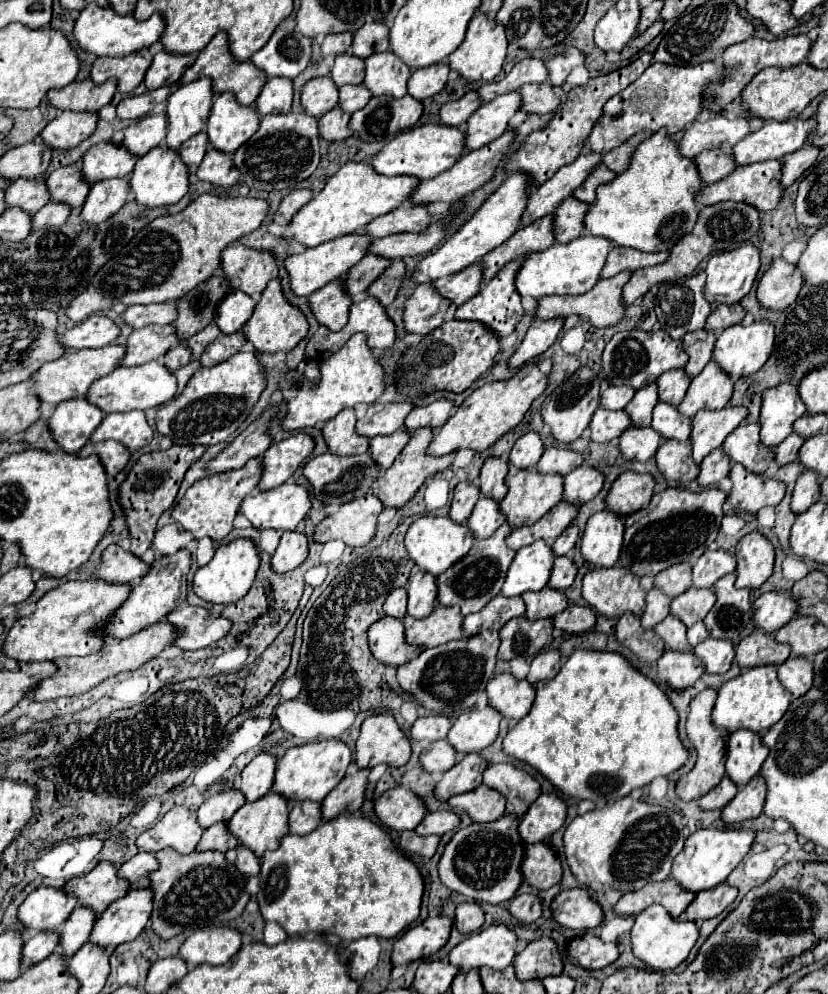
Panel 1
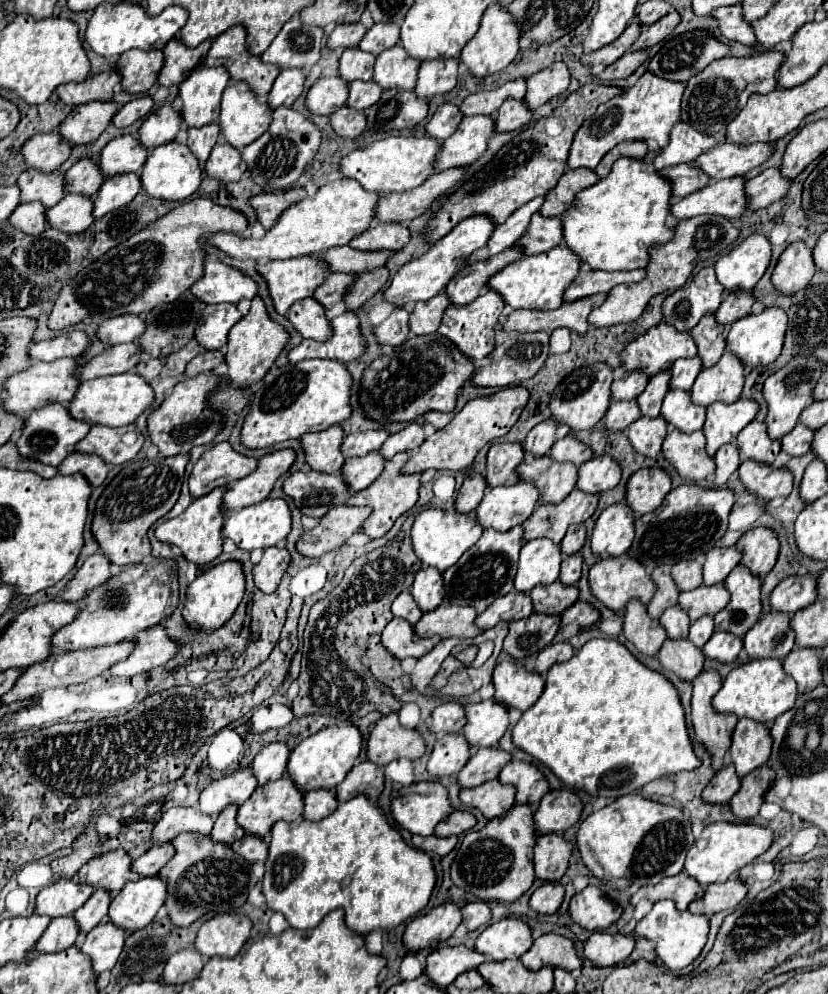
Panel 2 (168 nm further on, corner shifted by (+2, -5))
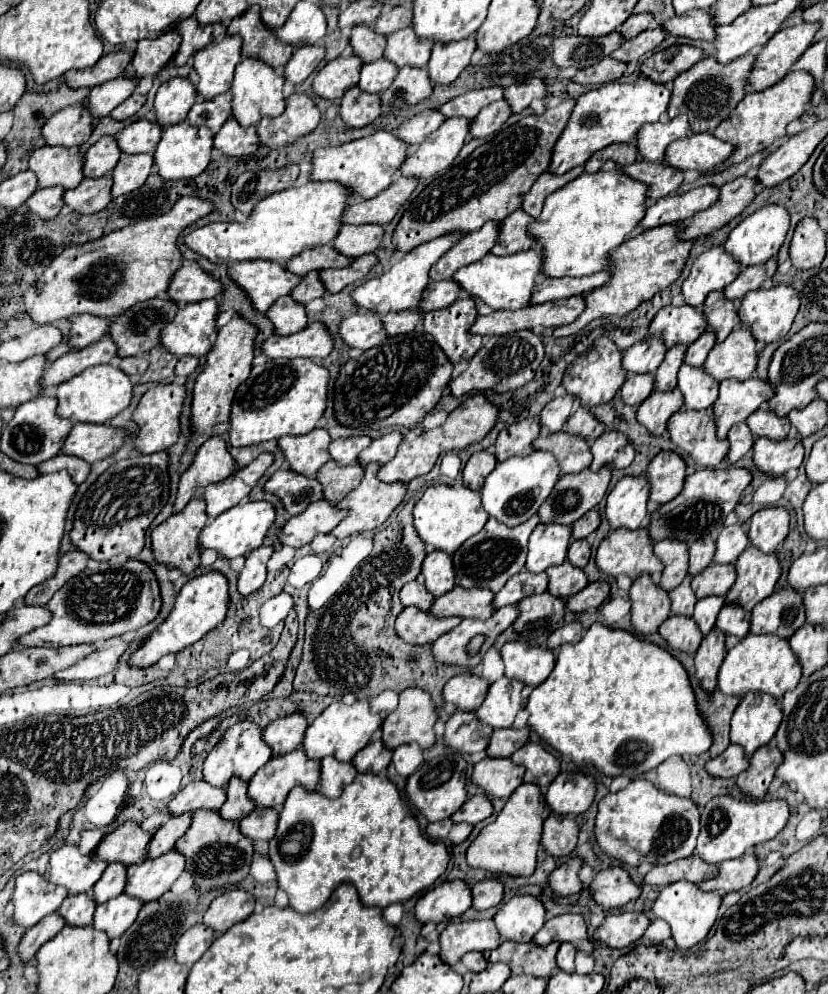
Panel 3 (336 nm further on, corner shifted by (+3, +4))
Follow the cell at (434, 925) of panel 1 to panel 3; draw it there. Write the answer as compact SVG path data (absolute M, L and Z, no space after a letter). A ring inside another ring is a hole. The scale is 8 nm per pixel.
M451 881L437 885L419 897L415 905L415 919L421 925L445 923L459 919L471 907L471 889L465 881Z

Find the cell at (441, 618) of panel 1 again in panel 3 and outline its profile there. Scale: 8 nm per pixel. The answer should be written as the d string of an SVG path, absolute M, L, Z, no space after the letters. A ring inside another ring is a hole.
M453 587L449 593L437 597L429 609L435 617L461 617L461 619L487 619L493 613L493 593L489 589L461 589Z

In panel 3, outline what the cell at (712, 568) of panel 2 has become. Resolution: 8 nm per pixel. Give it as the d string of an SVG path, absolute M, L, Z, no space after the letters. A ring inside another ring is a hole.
M745 525L725 527L721 531L721 535L717 537L717 549L715 549L713 563L729 565L729 563L737 561L737 557L745 551L747 543L749 543L749 537L747 537L747 527Z

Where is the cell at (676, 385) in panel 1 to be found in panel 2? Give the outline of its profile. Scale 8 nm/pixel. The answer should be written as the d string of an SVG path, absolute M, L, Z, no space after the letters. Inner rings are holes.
M698 356L694 358L686 358L686 360L676 360L672 366L672 380L670 380L670 388L678 388L678 390L690 390L696 376L702 370L702 360Z

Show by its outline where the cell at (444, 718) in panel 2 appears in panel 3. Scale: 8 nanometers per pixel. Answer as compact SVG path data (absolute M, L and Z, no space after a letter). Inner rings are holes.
M461 673L445 685L443 701L445 705L447 703L455 705L457 711L475 711L481 705L487 687L489 683L485 679L469 673Z

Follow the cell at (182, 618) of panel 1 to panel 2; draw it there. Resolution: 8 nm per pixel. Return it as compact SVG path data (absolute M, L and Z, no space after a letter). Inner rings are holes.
M152 626L150 630L142 630L142 634L138 634L132 642L134 642L134 648L132 648L130 656L128 656L126 660L116 662L116 664L108 670L112 676L132 678L132 676L136 676L136 674L148 672L148 670L152 670L152 668L156 668L156 666L166 664L166 662L176 654L176 650L178 650L178 644L172 642L172 640L166 636L166 632L164 632L162 626Z

